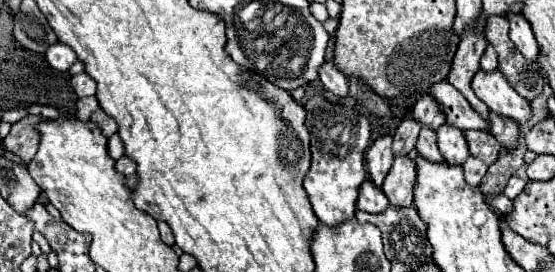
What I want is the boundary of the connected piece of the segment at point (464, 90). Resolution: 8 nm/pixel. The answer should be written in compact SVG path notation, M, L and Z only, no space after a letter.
M479 16L479 24L475 26L475 32L471 32L471 36L463 36L463 40L459 42L457 54L453 58L453 68L447 76L447 80L467 98L467 102L471 104L471 108L483 116L483 120L491 126L489 114L491 110L487 108L485 102L481 102L473 88L471 88L471 80L479 70L479 58L487 48L487 40L483 36L483 28L485 28L485 18Z

